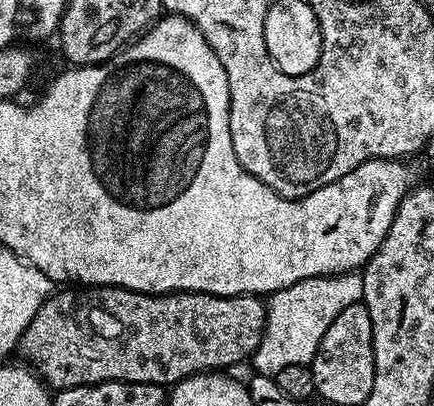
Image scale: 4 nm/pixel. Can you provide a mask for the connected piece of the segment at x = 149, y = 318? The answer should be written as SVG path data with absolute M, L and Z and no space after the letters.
M104 288L90 290L82 300L82 305L78 308L78 296L74 292L62 292L51 294L44 306L32 318L32 322L22 332L20 341L21 347L26 347L26 352L32 359L38 360L37 367L41 375L45 378L49 387L54 390L63 388L75 388L81 384L104 384L107 380L121 380L124 384L161 384L163 386L173 386L179 380L196 376L200 372L212 372L215 370L230 370L233 364L238 364L241 360L249 361L254 352L260 346L262 335L266 329L267 305L262 304L257 295L253 296L212 296L209 292L171 292L161 296L149 296L143 292L133 292L127 288Z

